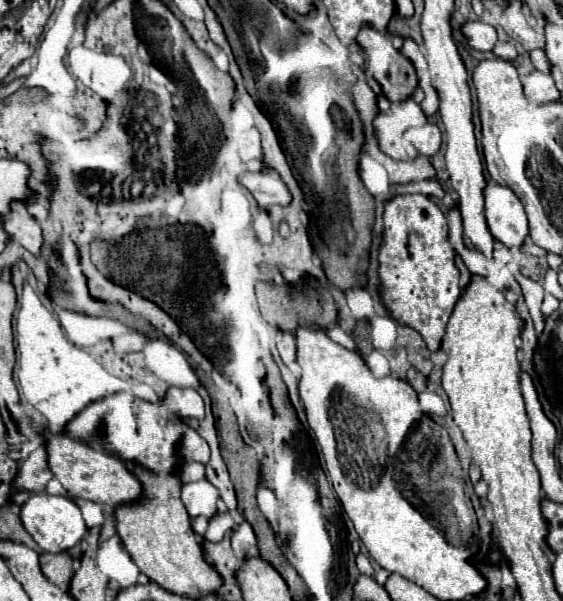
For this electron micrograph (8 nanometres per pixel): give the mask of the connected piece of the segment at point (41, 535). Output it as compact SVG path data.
M47 492L29 494L25 504L21 506L19 520L43 552L68 550L83 539L83 534L87 530L79 506L69 496L61 496L61 494L47 494Z

